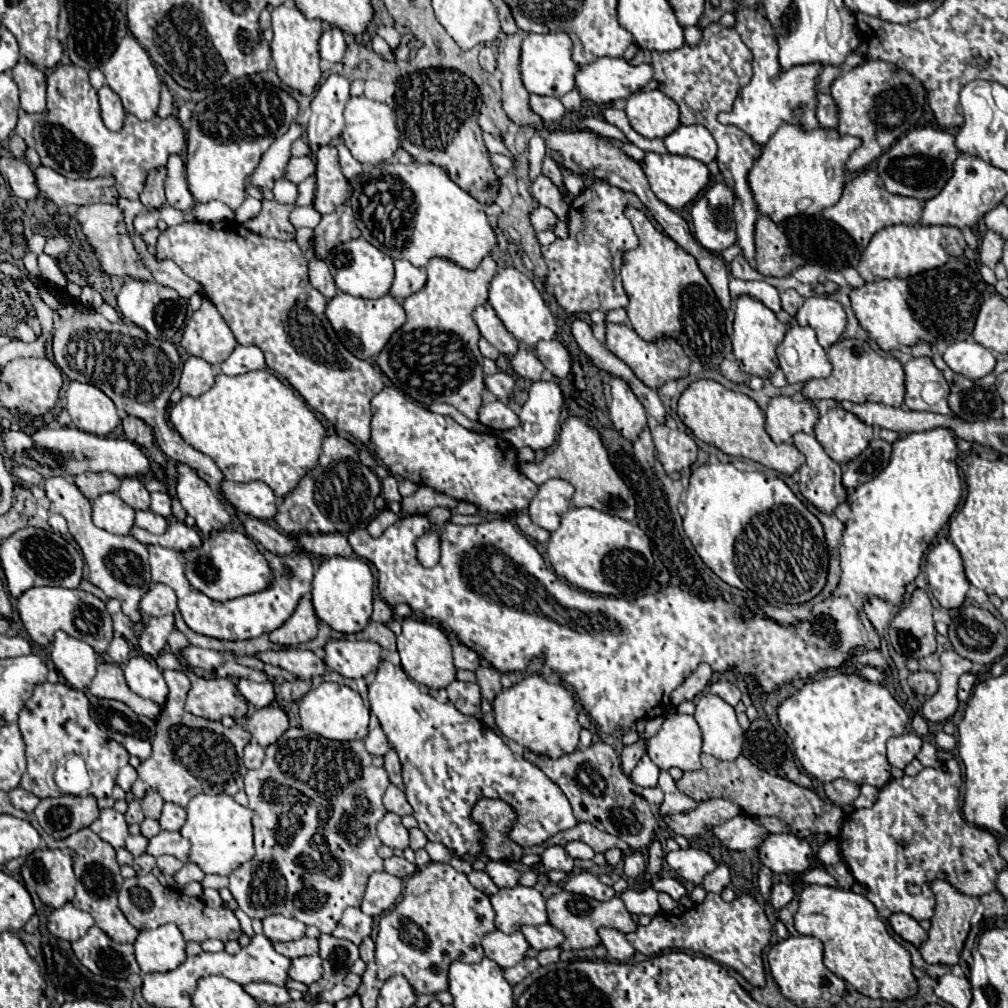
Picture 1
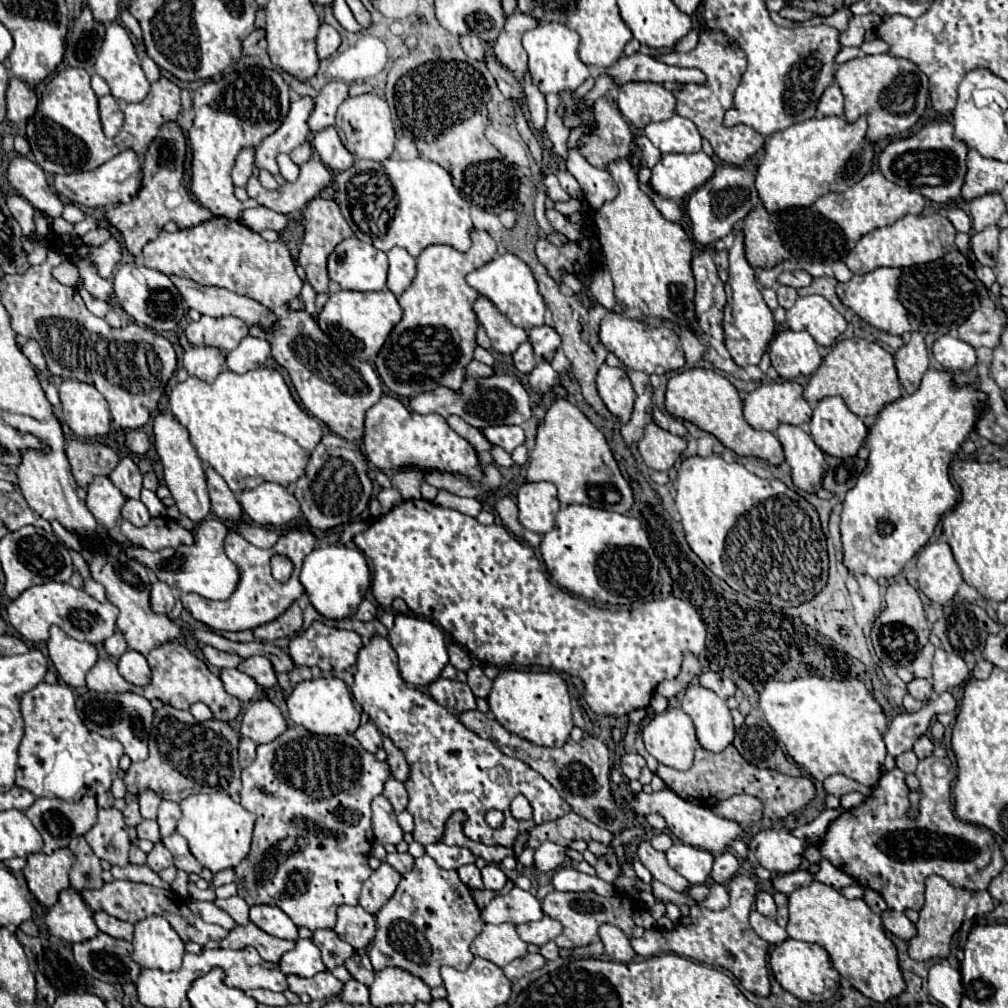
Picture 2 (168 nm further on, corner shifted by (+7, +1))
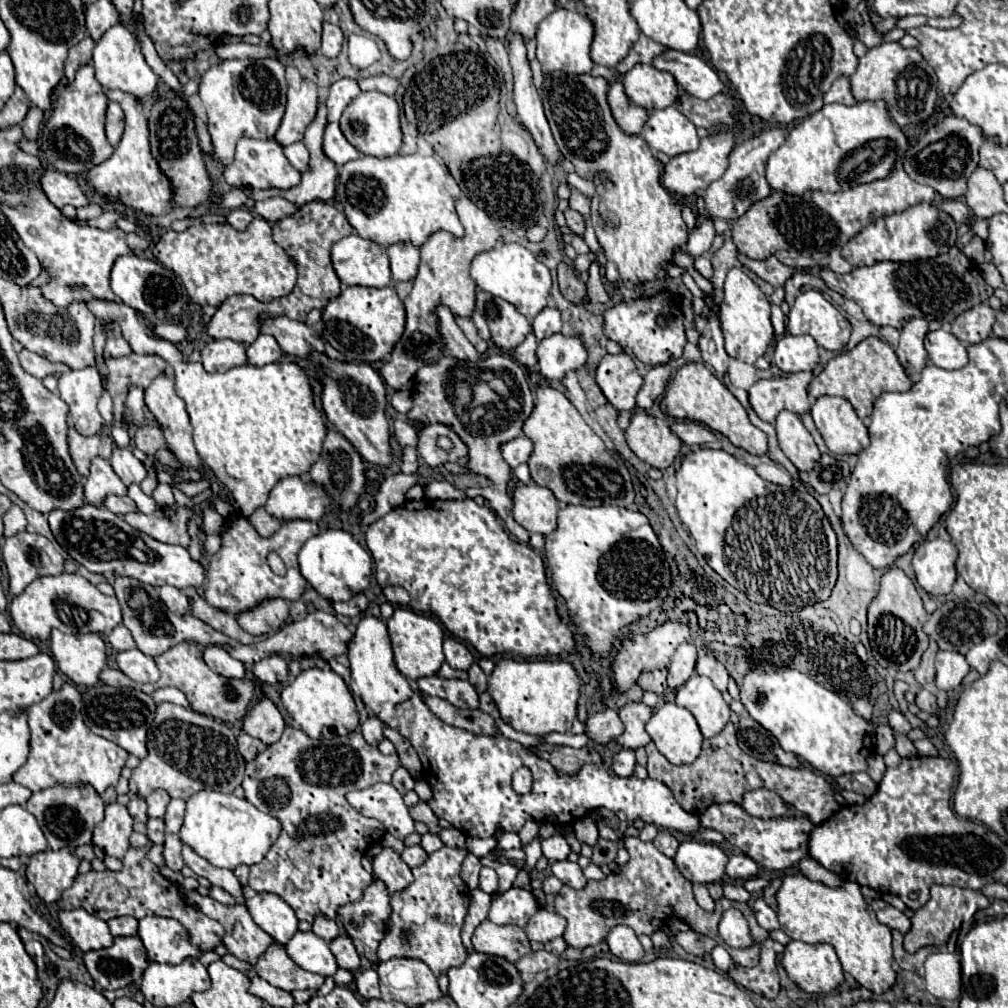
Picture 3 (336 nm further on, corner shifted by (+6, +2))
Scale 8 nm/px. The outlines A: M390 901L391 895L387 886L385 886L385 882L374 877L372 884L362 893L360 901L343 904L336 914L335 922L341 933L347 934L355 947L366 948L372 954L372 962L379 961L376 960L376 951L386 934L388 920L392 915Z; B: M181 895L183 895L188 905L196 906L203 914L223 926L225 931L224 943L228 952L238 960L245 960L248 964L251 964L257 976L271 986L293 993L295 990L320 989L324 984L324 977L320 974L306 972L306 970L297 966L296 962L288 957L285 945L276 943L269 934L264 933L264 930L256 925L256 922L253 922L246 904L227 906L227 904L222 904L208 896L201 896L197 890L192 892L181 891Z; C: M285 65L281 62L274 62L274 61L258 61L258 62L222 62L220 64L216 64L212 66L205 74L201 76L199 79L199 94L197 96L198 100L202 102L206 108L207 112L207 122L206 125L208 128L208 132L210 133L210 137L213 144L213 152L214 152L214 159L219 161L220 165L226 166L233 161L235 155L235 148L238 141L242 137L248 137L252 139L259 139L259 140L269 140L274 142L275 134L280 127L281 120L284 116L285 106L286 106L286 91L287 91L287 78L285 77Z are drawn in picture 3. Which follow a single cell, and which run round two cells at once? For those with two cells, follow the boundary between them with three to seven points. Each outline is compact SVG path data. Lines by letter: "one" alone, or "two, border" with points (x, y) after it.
A: one
B: two, border (275, 941), (261, 954), (253, 966)
C: one

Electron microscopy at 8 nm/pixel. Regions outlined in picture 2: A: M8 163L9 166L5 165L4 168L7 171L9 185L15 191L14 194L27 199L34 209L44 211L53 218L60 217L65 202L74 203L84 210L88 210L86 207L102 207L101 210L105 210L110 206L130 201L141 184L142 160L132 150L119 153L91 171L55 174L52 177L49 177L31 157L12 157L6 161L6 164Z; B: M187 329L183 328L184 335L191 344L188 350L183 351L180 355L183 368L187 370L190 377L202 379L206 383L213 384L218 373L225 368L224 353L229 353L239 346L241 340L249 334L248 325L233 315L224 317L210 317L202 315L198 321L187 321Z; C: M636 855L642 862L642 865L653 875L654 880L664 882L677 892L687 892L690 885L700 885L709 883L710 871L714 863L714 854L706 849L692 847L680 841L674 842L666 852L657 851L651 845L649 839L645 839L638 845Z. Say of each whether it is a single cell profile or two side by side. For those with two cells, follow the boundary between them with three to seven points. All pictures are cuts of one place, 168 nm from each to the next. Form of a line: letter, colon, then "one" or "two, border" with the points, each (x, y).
A: two, border (50, 177), (53, 190), (65, 201)
B: two, border (192, 347), (214, 346), (223, 353)
C: two, border (666, 852), (665, 858), (668, 864), (690, 884)

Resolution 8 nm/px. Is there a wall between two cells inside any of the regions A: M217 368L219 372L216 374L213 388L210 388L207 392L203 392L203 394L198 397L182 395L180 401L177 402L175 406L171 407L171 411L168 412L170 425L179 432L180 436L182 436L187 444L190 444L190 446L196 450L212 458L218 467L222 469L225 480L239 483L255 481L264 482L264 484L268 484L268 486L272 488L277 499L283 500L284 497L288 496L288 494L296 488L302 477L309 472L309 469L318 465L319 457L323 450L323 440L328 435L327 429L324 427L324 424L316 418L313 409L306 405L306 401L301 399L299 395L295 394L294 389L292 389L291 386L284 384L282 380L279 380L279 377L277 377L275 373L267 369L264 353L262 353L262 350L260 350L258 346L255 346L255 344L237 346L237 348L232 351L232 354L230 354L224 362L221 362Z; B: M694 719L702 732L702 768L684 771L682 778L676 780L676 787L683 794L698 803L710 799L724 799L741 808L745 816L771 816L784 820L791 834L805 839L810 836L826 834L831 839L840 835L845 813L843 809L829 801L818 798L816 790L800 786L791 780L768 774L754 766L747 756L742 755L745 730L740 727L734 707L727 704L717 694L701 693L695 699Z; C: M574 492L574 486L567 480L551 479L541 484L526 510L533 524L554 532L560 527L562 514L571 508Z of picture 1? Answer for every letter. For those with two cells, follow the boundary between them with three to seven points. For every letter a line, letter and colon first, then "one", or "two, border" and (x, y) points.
A: two, border (266, 369), (255, 369), (239, 375), (227, 375), (219, 372)
B: two, border (703, 753), (710, 753), (724, 760), (734, 759), (741, 753)
C: one

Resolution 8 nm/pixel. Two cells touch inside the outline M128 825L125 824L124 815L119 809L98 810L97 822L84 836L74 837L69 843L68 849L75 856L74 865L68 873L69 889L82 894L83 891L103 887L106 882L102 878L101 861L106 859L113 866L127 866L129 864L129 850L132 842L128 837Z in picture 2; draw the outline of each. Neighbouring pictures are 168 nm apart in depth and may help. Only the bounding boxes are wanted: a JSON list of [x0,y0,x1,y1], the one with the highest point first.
[[84,807,132,867],[68,836,106,894]]

